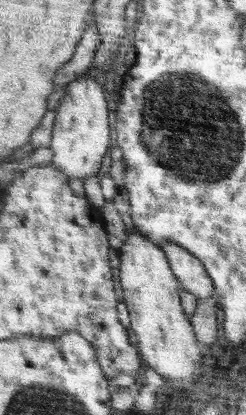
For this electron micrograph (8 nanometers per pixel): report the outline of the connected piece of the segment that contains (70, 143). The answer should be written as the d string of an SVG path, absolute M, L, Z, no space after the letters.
M91 69L81 73L74 81L66 85L66 95L62 97L60 105L55 109L54 133L51 135L53 160L51 161L62 173L68 177L90 177L97 175L102 158L110 149L110 126L108 123L108 101L104 97L105 89L97 82L97 73Z

